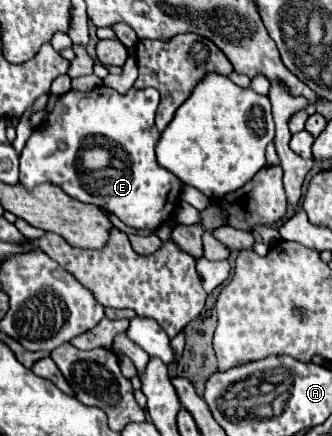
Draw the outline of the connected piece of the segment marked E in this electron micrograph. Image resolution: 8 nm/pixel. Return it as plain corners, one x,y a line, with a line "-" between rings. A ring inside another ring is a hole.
96,86
90,92
70,90
58,96
56,106
42,122
42,126
34,128
28,138
22,154
20,154
20,184
26,188
34,188
42,182
52,182
60,186
70,198
76,198
84,204
94,204
98,208
106,208
116,214
128,228
138,232
152,232
168,222
174,214
174,208
180,202
182,182
174,178
168,170
162,170
154,160
154,146
160,140
160,132
154,126
154,114
158,108
160,96
156,88
130,88
126,94
118,94
108,86
-
86,148
104,148
110,154
110,162
106,168
84,172
84,164
80,160

